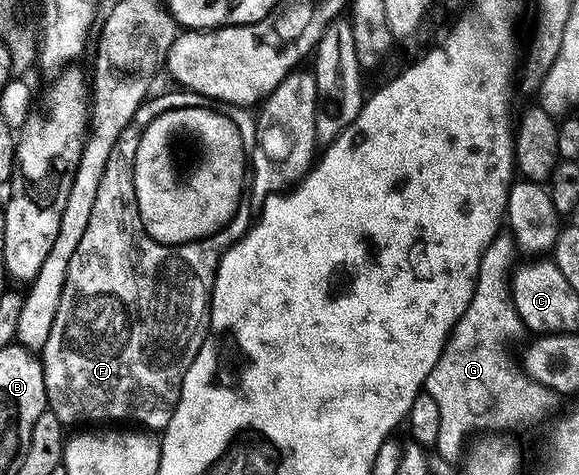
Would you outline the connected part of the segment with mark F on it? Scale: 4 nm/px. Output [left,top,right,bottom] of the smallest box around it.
[39,91,251,431]

